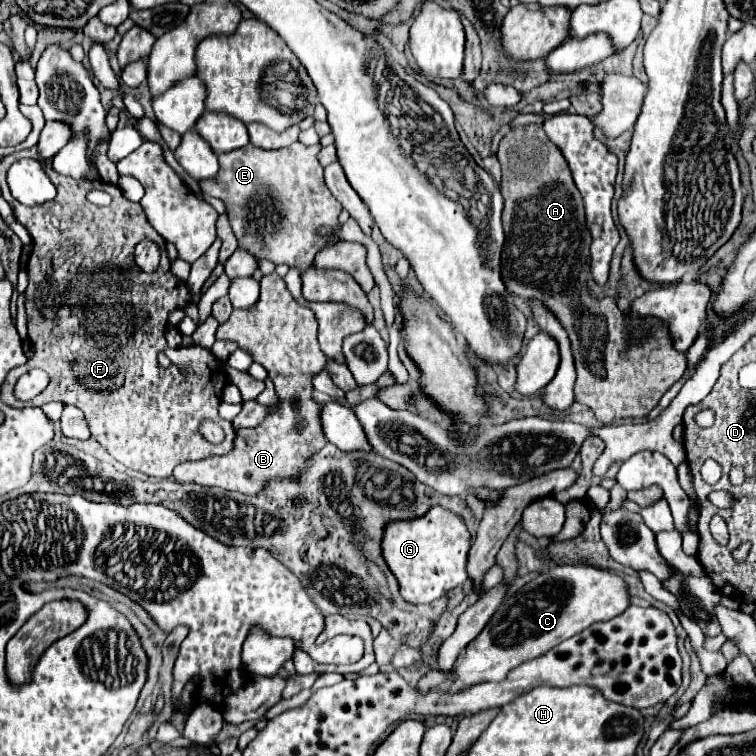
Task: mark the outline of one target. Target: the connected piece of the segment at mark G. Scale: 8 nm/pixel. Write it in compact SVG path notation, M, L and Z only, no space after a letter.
M440 506L432 508L422 518L390 524L388 530L384 530L384 542L382 542L384 560L398 578L402 596L412 604L430 604L466 582L468 548L470 548L470 532L466 530L464 522L456 514Z

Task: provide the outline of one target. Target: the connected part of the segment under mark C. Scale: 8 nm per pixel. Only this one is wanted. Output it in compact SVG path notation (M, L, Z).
M550 566L516 594L504 600L486 628L472 640L454 664L454 678L466 686L480 682L500 682L516 666L534 660L560 642L580 634L596 622L610 620L630 606L628 584L614 572L578 566Z

